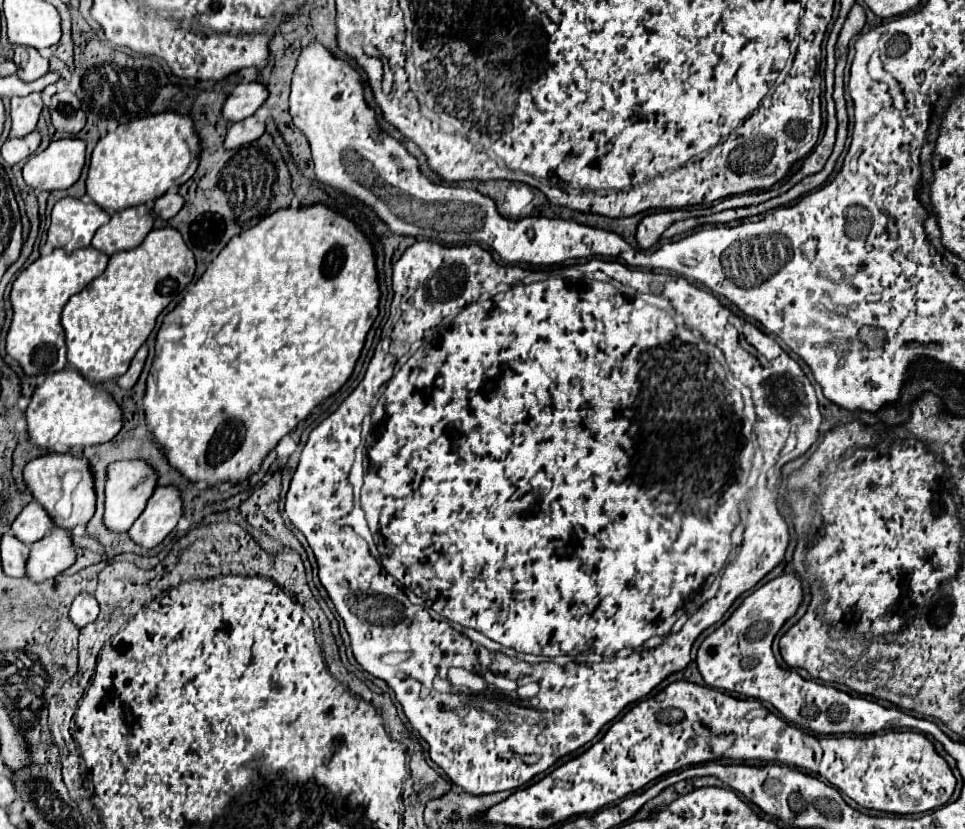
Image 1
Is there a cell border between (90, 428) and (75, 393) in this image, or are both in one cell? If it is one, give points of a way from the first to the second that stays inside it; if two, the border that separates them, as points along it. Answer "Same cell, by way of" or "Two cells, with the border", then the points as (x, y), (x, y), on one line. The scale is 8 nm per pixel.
Same cell, by way of (89, 427)

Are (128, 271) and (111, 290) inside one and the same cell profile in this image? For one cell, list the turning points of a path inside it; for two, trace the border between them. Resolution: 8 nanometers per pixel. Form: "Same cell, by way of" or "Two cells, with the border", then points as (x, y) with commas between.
Same cell, by way of (114, 293)

